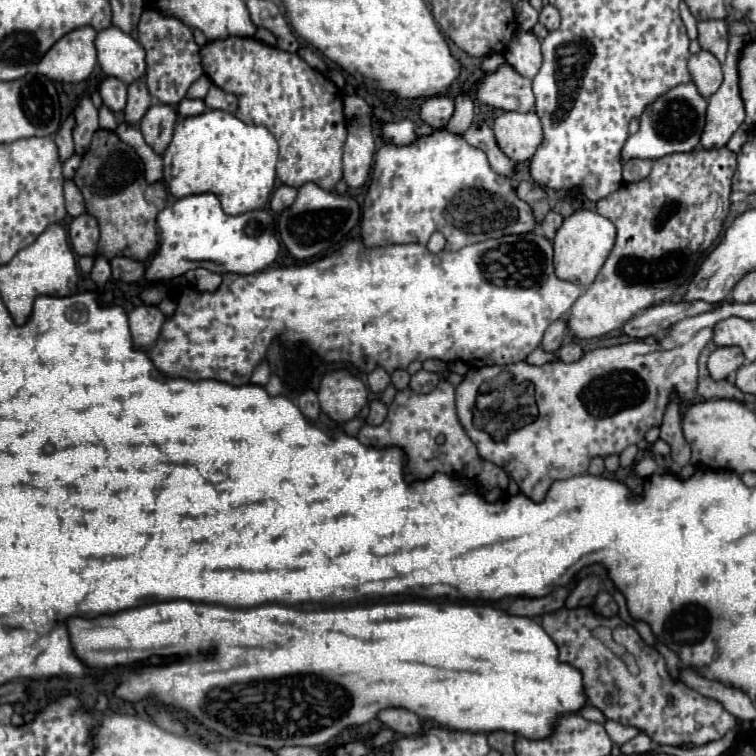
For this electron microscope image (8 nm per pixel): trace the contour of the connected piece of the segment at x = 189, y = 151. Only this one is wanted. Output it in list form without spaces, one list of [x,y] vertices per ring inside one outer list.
[[[206,110],[204,114],[180,118],[174,128],[174,138],[164,152],[164,182],[176,198],[212,192],[220,196],[226,214],[244,214],[248,210],[264,208],[270,200],[276,182],[276,162],[278,162],[278,142],[264,126],[248,126],[234,114],[224,110]]]

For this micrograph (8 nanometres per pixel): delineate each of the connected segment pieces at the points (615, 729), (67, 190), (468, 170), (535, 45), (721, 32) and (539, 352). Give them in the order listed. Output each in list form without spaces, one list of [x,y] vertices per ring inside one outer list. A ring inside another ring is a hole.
[[[608,720],[608,722],[604,724],[604,728],[606,728],[610,740],[616,742],[618,746],[626,744],[628,740],[632,740],[632,738],[636,738],[636,736],[640,734],[638,728],[626,728],[626,726],[622,726],[622,724],[618,724],[618,722],[612,722],[612,720]]]
[[[72,180],[64,182],[64,198],[66,198],[66,210],[72,218],[80,216],[84,212],[84,198],[80,196],[80,190],[76,188],[76,184]]]
[[[434,130],[432,134],[428,136],[420,136],[416,142],[408,144],[408,146],[394,146],[394,144],[386,144],[382,146],[378,152],[376,152],[376,160],[374,160],[374,170],[372,170],[372,180],[370,180],[370,188],[368,188],[368,194],[366,194],[366,200],[364,200],[364,212],[362,212],[362,240],[368,248],[374,248],[374,246],[392,246],[392,244],[426,244],[428,238],[434,234],[434,232],[440,232],[444,234],[446,238],[446,250],[460,250],[468,244],[476,244],[476,242],[484,242],[484,240],[490,240],[490,238],[502,238],[502,236],[508,236],[508,234],[526,234],[530,230],[536,228],[536,220],[534,220],[534,212],[532,212],[532,206],[526,204],[524,200],[520,200],[516,196],[516,190],[510,182],[506,182],[506,176],[500,176],[496,174],[490,164],[488,164],[488,158],[486,154],[480,150],[480,148],[474,148],[470,146],[462,136],[458,134],[452,134],[448,130]]]
[[[516,32],[504,52],[504,58],[512,68],[516,68],[516,72],[526,78],[534,78],[542,66],[540,40],[532,32]]]
[[[700,20],[698,22],[698,42],[702,48],[712,52],[720,62],[724,62],[726,50],[728,50],[726,20]]]
[[[536,348],[536,352],[532,352],[526,360],[528,360],[528,364],[536,364],[536,366],[542,366],[542,364],[546,364],[546,362],[552,362],[556,356],[552,354],[552,352],[546,352],[546,350],[542,350],[542,348]]]

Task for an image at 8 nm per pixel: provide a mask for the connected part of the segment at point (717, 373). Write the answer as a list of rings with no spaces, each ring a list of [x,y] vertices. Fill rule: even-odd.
[[[738,346],[716,348],[708,358],[708,370],[714,380],[724,380],[732,376],[744,362],[746,358]]]

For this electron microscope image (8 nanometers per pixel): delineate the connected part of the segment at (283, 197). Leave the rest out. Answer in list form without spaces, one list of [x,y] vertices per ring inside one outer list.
[[[280,186],[280,188],[272,194],[270,208],[280,214],[284,208],[288,208],[288,206],[294,204],[296,196],[298,196],[298,190],[296,190],[296,188],[292,188],[292,186]]]

